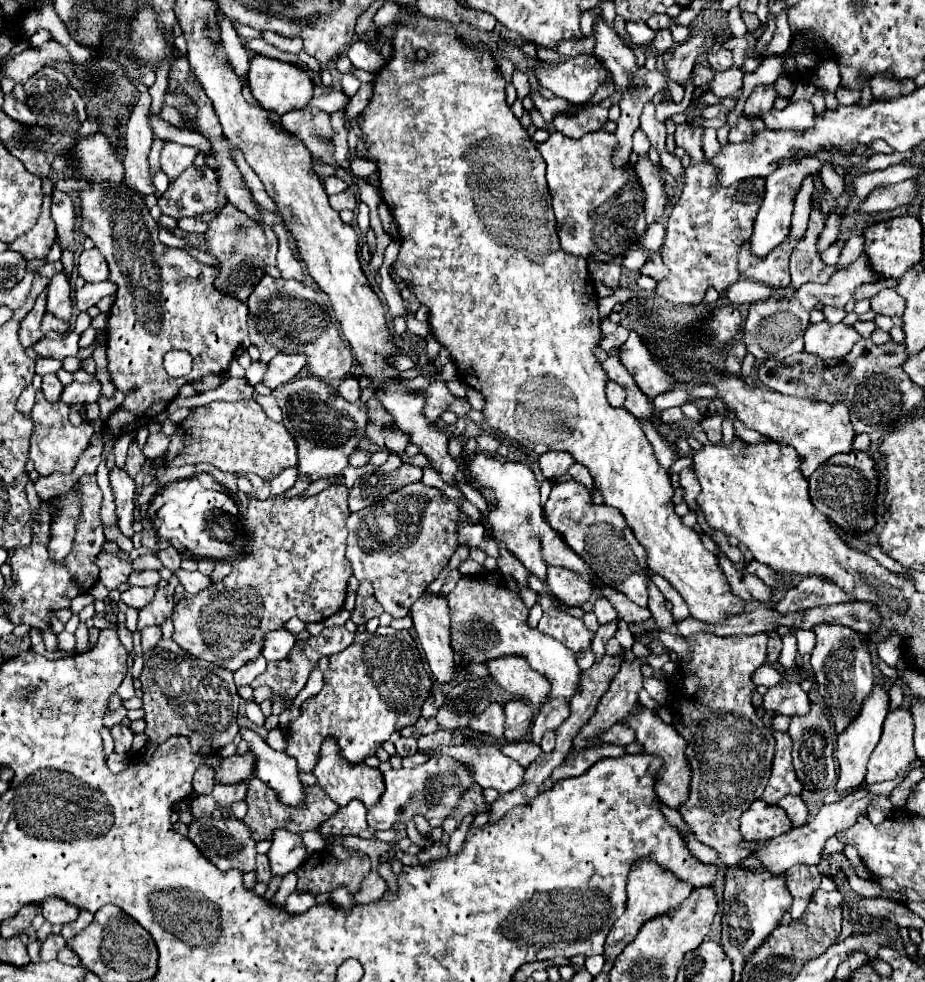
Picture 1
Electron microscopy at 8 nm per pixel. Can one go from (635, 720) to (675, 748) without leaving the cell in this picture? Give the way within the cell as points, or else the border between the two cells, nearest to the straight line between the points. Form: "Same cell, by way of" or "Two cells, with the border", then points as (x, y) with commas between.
Same cell, by way of (656, 730)

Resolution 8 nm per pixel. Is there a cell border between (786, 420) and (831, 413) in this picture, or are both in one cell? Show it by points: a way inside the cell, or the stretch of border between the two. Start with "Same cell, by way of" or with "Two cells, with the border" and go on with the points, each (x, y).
Same cell, by way of (809, 416)

